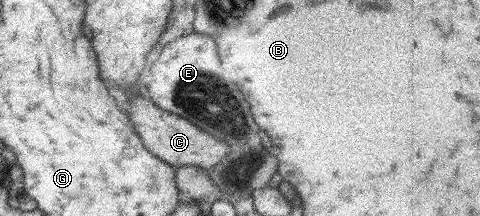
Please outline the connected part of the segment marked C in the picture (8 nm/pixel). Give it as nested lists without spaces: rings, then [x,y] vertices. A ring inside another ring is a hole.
[[[141,95],[138,98],[130,98],[128,101],[129,109],[125,112],[133,122],[137,134],[141,136],[143,146],[151,154],[169,163],[174,168],[189,165],[202,169],[213,169],[233,149],[233,146],[211,136],[205,130],[197,128],[191,124],[191,121],[159,108],[151,100],[146,100]]]

